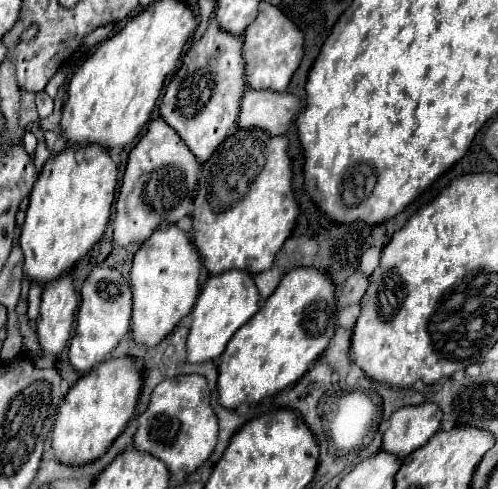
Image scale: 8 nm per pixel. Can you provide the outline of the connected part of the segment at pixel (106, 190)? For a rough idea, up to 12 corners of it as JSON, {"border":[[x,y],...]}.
{"border":[[101,145],[45,161],[19,245],[47,283],[105,233],[117,163]]}

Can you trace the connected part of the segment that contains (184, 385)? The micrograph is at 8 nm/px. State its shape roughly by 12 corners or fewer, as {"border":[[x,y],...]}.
{"border":[[203,375],[159,383],[133,441],[171,473],[217,445]]}

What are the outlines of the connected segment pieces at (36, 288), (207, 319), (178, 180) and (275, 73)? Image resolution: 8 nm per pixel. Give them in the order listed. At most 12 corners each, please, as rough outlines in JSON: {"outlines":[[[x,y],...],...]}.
{"outlines":[[[31,283],[27,314],[31,321],[39,315],[43,287]],[[211,275],[191,311],[187,359],[217,359],[259,311],[253,275]],[[163,121],[131,149],[113,241],[189,213],[199,163]],[[263,1],[243,33],[249,87],[285,91],[303,33]]]}

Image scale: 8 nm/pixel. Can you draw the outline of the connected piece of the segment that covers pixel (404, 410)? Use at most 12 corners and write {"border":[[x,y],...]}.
{"border":[[437,403],[401,407],[383,449],[405,457],[441,427]]}

